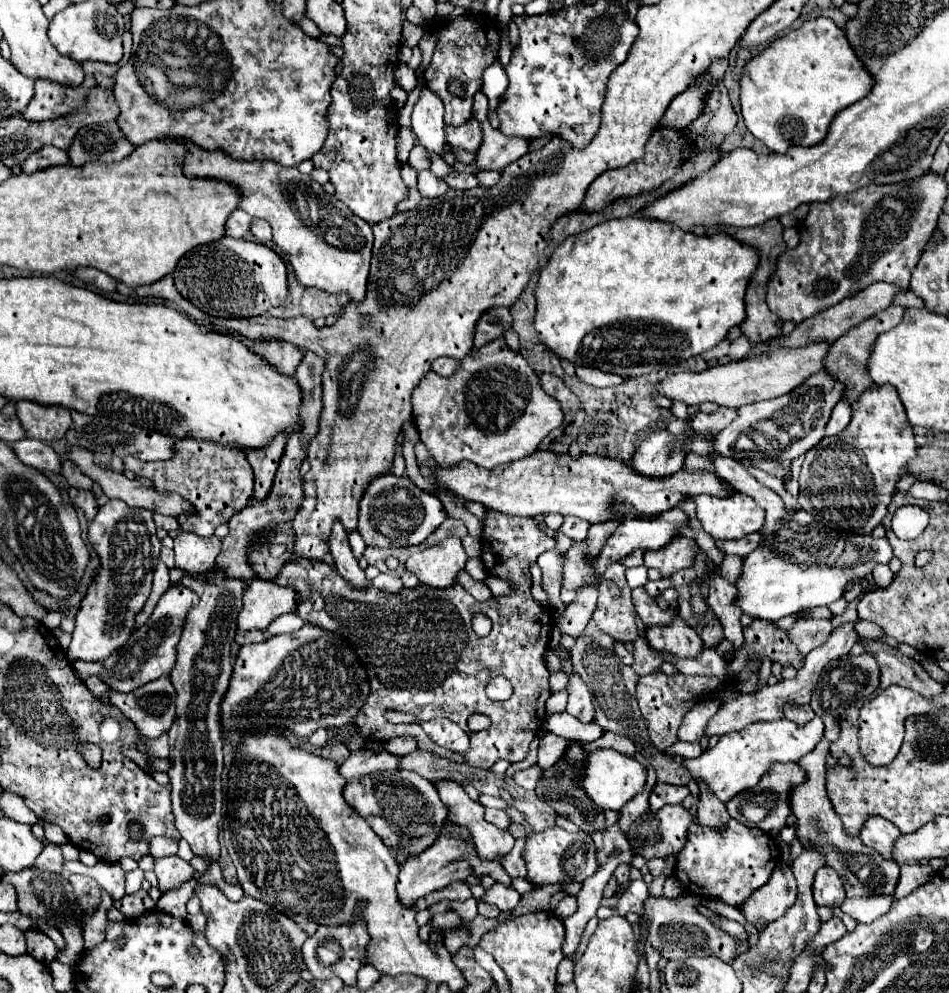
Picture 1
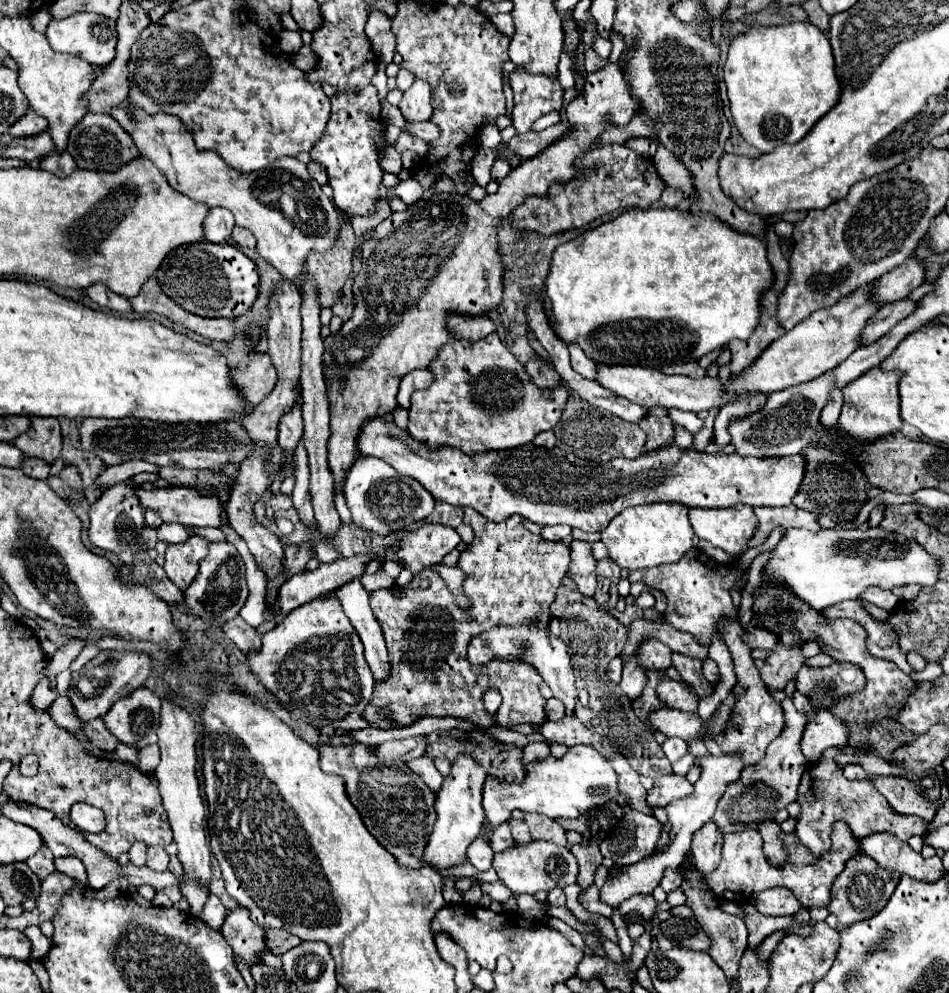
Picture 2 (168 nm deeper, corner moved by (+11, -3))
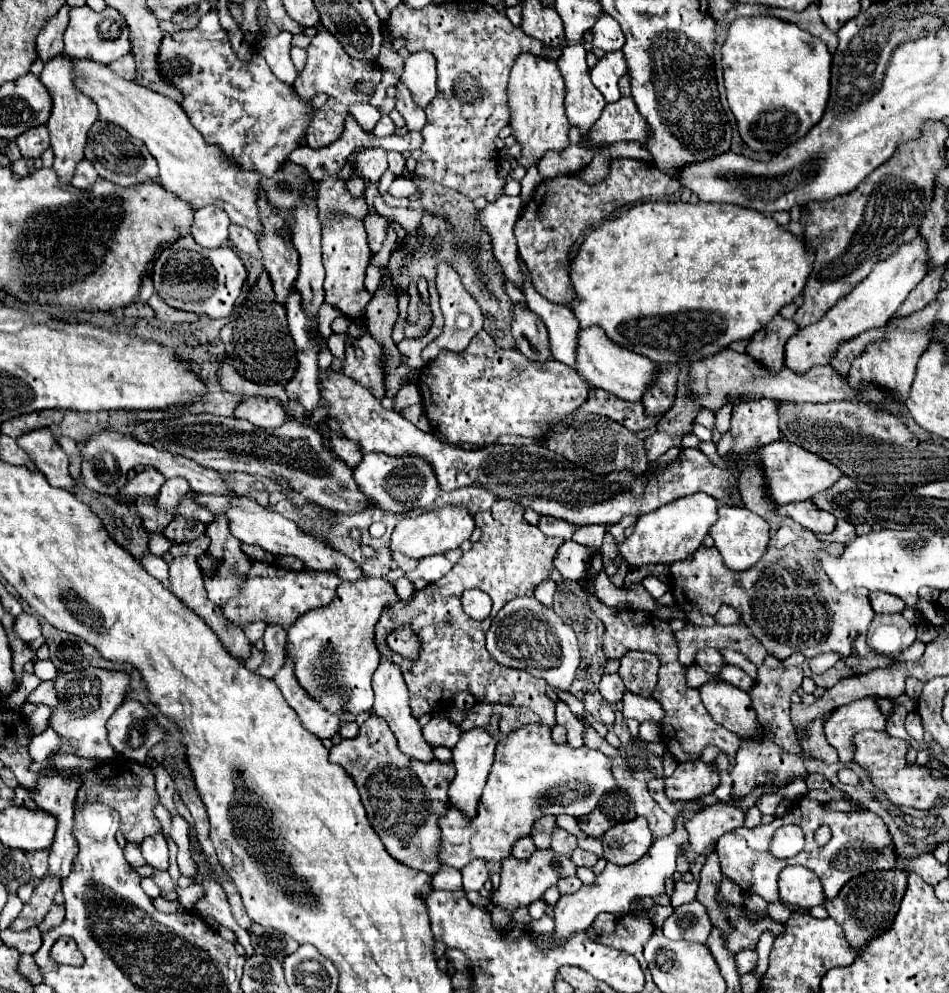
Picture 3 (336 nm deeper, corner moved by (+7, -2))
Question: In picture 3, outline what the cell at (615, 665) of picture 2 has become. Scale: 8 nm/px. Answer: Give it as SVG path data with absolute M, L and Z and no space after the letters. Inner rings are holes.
M612 672L612 674L602 674L598 690L610 704L618 704L618 702L622 702L622 696L624 696L626 688L624 688L624 682L622 682L620 674Z

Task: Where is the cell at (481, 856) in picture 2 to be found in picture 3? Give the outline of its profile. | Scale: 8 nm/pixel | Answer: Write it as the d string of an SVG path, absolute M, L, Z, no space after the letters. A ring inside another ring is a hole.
M478 858L476 862L470 862L468 866L464 866L462 876L464 876L464 890L480 890L488 880L488 868Z

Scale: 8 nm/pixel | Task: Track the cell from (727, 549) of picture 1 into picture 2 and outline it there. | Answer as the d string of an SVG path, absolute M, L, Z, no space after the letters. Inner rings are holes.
M788 505L788 507L756 507L754 511L760 511L760 525L758 531L754 535L752 547L762 545L766 541L766 535L770 535L770 531L774 527L802 527L808 531L820 531L820 523L818 523L818 515L798 509L796 505Z

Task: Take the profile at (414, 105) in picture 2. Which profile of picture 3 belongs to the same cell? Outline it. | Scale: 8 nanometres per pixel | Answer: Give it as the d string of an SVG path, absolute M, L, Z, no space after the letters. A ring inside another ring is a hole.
M422 50L410 54L404 64L404 74L400 82L410 90L414 102L420 108L426 108L436 96L436 60L430 52Z

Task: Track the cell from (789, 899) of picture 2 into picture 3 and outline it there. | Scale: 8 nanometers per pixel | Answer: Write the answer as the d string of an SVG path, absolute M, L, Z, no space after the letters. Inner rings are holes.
M788 866L780 872L778 892L784 904L792 904L806 910L824 902L820 880L816 878L816 874L802 866Z

